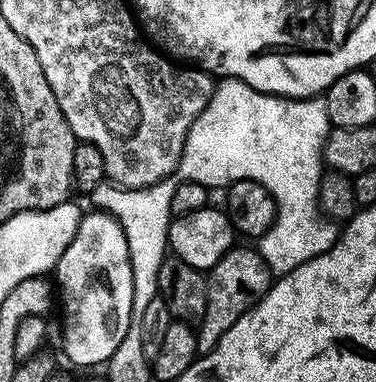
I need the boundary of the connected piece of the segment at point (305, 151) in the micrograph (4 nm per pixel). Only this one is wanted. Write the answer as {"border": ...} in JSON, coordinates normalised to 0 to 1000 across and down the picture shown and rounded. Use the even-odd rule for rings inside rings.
{"border":[[[596,204],[593,212],[566,233],[564,251],[556,257],[548,283],[516,314],[516,325],[505,335],[505,346],[489,369],[489,393],[479,401],[479,424],[471,427],[465,453],[476,458],[492,476],[524,476],[556,492],[572,492],[574,484],[630,476],[646,466],[676,471],[686,482],[697,482],[718,503],[718,513],[734,537],[734,571],[723,581],[723,594],[713,599],[702,615],[686,628],[686,652],[691,665],[707,681],[707,691],[721,702],[726,720],[769,717],[782,712],[782,702],[793,702],[803,691],[814,691],[814,681],[835,681],[835,670],[856,670],[856,660],[870,654],[894,636],[899,620],[899,592],[891,579],[856,547],[856,521],[851,516],[851,469],[856,463],[856,416],[862,411],[862,387],[872,369],[878,348],[878,322],[872,314],[872,285],[862,270],[859,254],[827,251],[811,257],[763,257],[747,254],[742,246],[699,246],[694,236],[678,236],[665,220],[638,215],[630,204]]]}

